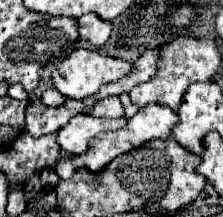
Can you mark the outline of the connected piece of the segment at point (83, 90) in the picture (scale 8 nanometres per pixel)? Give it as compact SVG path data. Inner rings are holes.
M74 49L52 71L52 83L62 95L80 101L94 95L100 85L122 79L130 69L132 63L128 61L118 61L90 49Z

